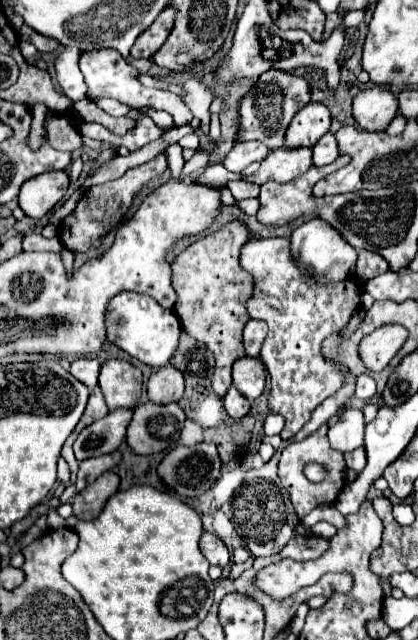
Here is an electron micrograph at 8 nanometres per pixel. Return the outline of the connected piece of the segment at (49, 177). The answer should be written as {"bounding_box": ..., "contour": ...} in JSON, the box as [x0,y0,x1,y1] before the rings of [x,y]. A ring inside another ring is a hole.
{"bounding_box":[19,171,69,219],"contour":[[[51,171],[41,173],[39,177],[31,177],[21,187],[19,207],[25,211],[25,215],[41,219],[63,199],[67,187],[69,175],[65,171]]]}

